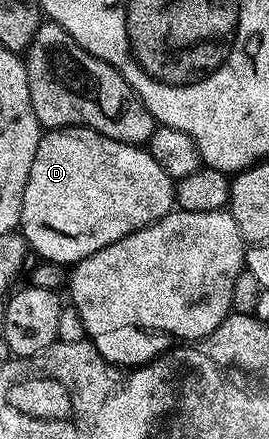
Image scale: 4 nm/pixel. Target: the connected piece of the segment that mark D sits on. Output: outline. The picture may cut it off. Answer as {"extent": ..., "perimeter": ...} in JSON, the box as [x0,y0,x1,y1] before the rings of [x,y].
{"extent":[20,126,175,264],"perimeter":[[[62,126],[59,130],[47,129],[36,148],[36,156],[32,160],[32,172],[28,172],[28,184],[24,184],[24,200],[20,208],[20,233],[25,238],[27,247],[33,253],[35,250],[39,254],[37,256],[39,259],[59,264],[77,264],[88,256],[100,252],[100,248],[108,248],[108,244],[116,244],[116,240],[124,240],[124,236],[160,220],[175,209],[175,185],[175,179],[170,178],[168,172],[164,172],[164,168],[156,164],[156,160],[152,160],[149,149],[142,146],[129,146],[120,140],[112,140],[100,132],[90,130],[87,126]]]}

